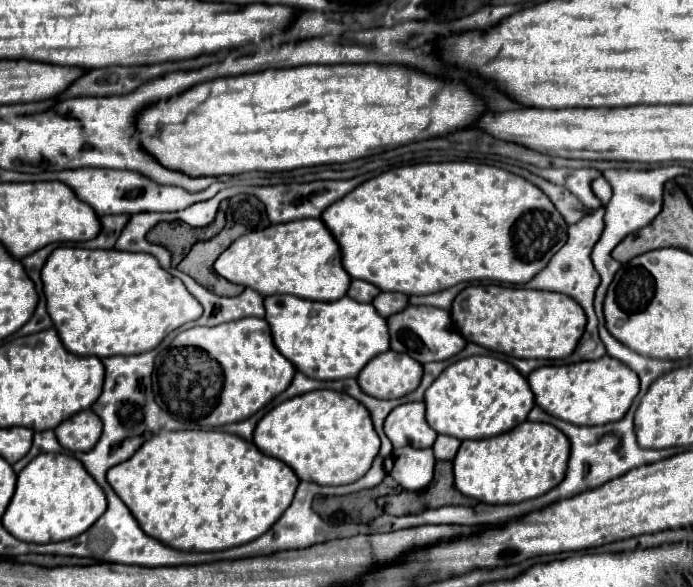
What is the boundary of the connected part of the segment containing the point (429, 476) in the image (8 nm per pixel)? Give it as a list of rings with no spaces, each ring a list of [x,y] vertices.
[[[393,448],[385,458],[385,472],[405,490],[423,490],[433,480],[435,456],[431,448]]]

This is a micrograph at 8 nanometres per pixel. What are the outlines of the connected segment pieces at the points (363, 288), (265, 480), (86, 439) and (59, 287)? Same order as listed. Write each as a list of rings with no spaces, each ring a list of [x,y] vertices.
[[[351,280],[351,286],[347,290],[347,296],[357,302],[371,302],[373,296],[379,294],[379,288],[365,282],[365,280]]]
[[[181,430],[161,432],[147,440],[129,460],[107,472],[107,482],[151,538],[177,550],[213,552],[247,544],[265,534],[291,504],[299,478],[285,462],[265,456],[241,436],[219,430]]]
[[[83,410],[57,426],[55,434],[63,448],[71,452],[87,452],[97,444],[101,428],[101,418],[97,418],[93,410]]]
[[[59,246],[43,264],[41,282],[53,326],[63,346],[77,356],[109,358],[119,354],[141,354],[153,350],[169,332],[201,316],[201,306],[193,300],[185,284],[165,272],[151,254]]]

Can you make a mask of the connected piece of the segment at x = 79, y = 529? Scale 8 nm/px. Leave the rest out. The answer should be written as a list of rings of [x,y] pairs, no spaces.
[[[45,452],[19,472],[15,494],[1,518],[1,524],[9,534],[23,542],[61,542],[83,534],[105,510],[107,500],[101,486],[91,480],[89,472],[77,458]]]

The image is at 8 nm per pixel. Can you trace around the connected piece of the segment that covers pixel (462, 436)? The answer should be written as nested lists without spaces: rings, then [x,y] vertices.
[[[469,356],[445,368],[425,392],[427,422],[437,434],[449,434],[459,440],[489,438],[503,434],[527,420],[533,408],[533,392],[527,378],[509,362],[495,356]]]

